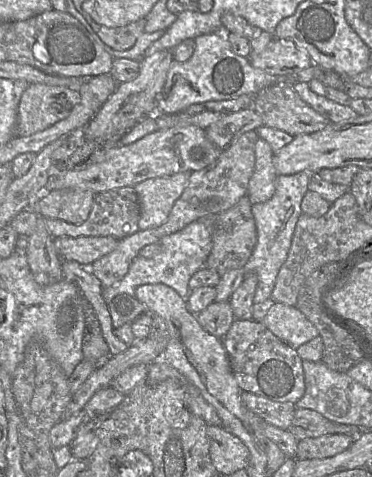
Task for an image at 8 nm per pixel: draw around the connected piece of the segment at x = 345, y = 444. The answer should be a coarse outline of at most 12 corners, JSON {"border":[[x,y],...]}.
{"border":[[343,433],[303,438],[296,458],[323,459],[347,449]]}

